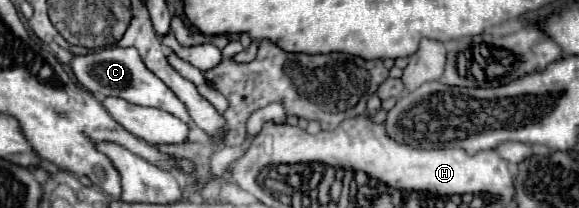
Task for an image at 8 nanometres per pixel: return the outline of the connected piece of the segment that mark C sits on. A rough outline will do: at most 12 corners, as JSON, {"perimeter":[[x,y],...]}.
{"perimeter":[[134,47],[72,59],[78,83],[104,97],[164,109],[190,121],[184,103]]}

